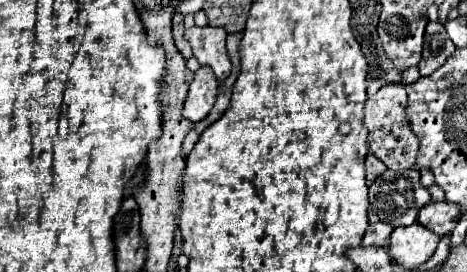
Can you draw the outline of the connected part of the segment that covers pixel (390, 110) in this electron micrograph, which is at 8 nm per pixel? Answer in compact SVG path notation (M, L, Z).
M402 84L382 86L365 104L364 126L368 129L368 150L374 156L378 156L390 170L396 172L412 168L418 152L418 138L410 132L404 104L406 104L406 90Z

